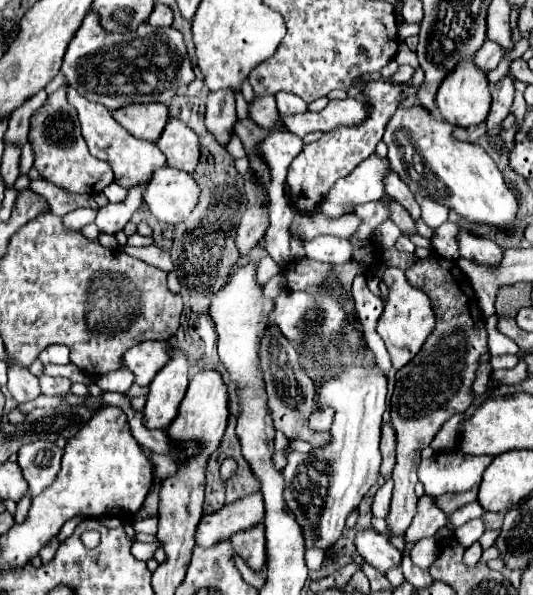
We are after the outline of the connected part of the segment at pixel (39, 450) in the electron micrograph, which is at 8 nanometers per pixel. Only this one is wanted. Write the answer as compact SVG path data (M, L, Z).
M52 441L26 443L18 451L18 465L28 483L28 493L32 497L40 495L60 471L62 449Z

